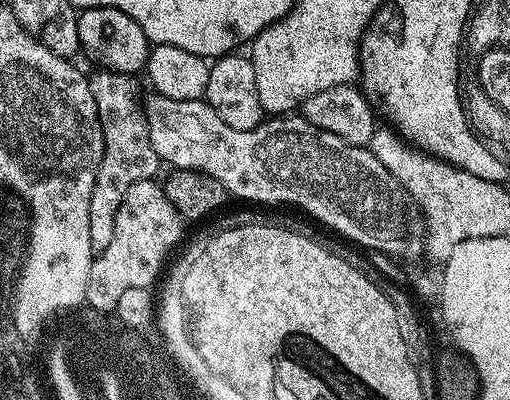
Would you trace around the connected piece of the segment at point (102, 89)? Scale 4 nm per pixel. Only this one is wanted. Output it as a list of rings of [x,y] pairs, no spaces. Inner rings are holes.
[[[109,70],[95,71],[95,76],[89,77],[90,90],[94,93],[94,105],[98,111],[98,126],[102,134],[100,163],[94,177],[94,189],[90,199],[90,213],[88,214],[88,230],[90,231],[90,251],[97,254],[103,252],[112,238],[114,229],[114,209],[120,206],[124,194],[138,180],[149,180],[155,174],[156,160],[151,155],[150,132],[146,129],[146,113],[140,100],[134,95],[138,88],[134,85],[135,77],[124,72],[111,72]]]

